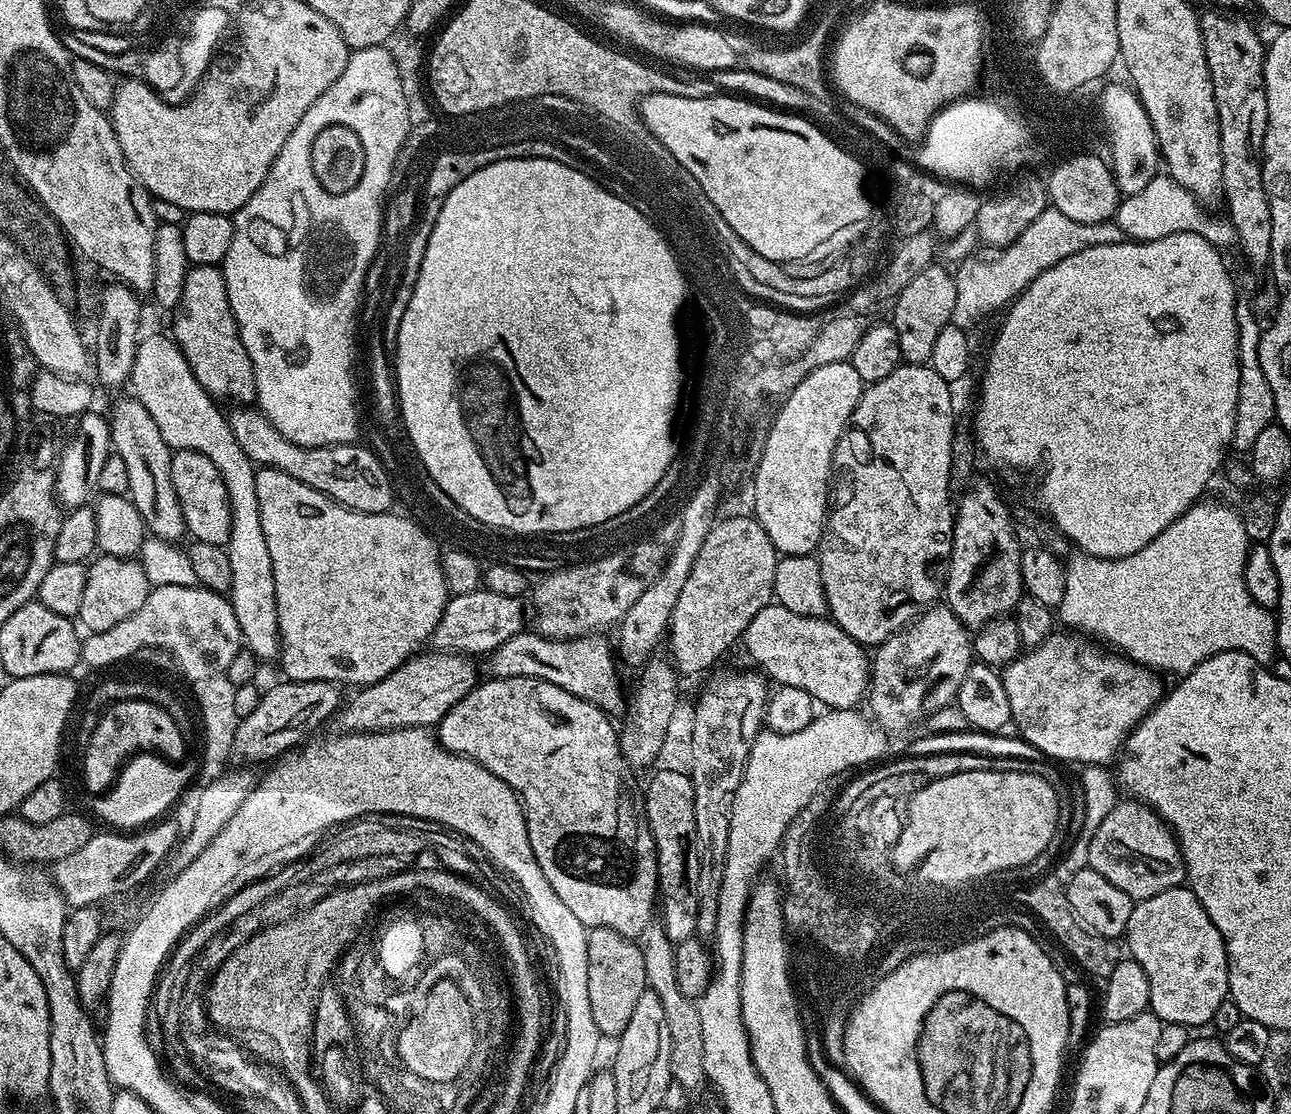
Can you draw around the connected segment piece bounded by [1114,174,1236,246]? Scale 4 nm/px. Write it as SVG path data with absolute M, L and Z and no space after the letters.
M1158 174L1145 188L1125 195L1116 207L1114 222L1124 232L1129 241L1157 240L1170 234L1196 232L1202 238L1217 246L1233 243L1236 232L1227 219L1211 220L1205 205L1196 199L1195 194L1167 174Z

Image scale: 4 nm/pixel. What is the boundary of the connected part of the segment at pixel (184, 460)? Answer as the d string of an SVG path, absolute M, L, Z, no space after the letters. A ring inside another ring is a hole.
M176 450L172 453L170 474L176 487L178 502L182 506L187 535L192 540L210 542L217 546L227 545L232 518L226 486L222 482L222 474L214 470L214 462L194 450Z

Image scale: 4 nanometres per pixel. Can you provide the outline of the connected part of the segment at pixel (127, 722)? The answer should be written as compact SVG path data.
M146 700L118 701L105 707L99 715L100 721L93 726L88 749L84 752L84 784L92 794L105 793L112 788L126 762L139 753L155 753L173 762L185 759L186 740L162 706Z

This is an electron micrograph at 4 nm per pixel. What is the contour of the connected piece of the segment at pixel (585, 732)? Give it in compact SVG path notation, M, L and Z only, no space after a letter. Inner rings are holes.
M529 676L506 678L505 680L488 678L485 684L484 681L477 683L476 687L467 692L440 719L438 739L447 752L457 752L460 756L469 756L471 760L478 762L486 770L490 770L490 774L502 778L502 782L506 782L516 791L520 803L524 805L524 821L530 838L530 846L534 850L534 858L538 858L538 866L542 866L542 874L546 874L546 882L550 882L550 886L554 886L554 894L558 894L558 898L562 898L564 905L578 917L578 922L582 922L587 929L609 928L618 930L618 934L623 936L636 938L653 923L652 908L654 912L658 904L656 847L641 805L638 803L637 797L635 800L631 790L628 789L630 765L624 759L624 753L620 749L617 725L612 725L608 720L611 720L609 713L602 711L596 704L578 698L574 694L562 690L562 686L554 686L545 680Z

